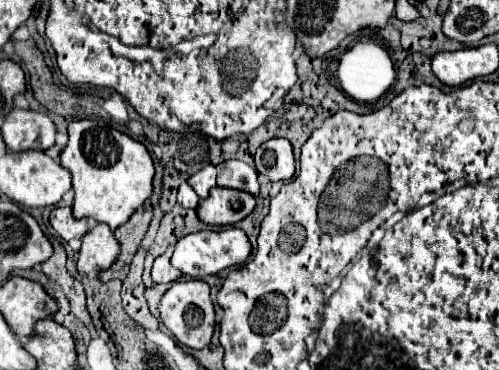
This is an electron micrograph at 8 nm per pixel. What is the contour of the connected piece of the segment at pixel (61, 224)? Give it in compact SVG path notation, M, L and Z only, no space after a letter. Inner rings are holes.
M54 208L50 212L50 224L52 228L68 242L72 238L82 238L88 232L86 220L76 220L72 216L72 208Z

